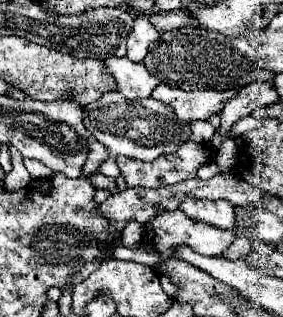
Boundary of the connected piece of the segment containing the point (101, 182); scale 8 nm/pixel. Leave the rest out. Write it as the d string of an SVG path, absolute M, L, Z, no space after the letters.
M94 174L94 176L90 176L90 180L92 180L92 184L94 184L96 188L112 188L112 194L118 192L118 190L116 190L116 182L114 182L112 178L104 176L104 174Z

